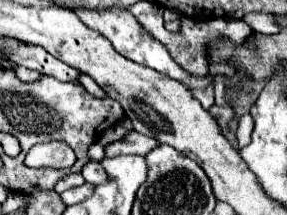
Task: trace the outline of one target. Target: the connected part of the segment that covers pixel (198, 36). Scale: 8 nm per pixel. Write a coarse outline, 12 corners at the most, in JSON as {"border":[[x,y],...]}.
{"border":[[181,17],[179,33],[159,39],[193,75],[205,75],[205,47],[219,37],[243,43],[241,19]]}

